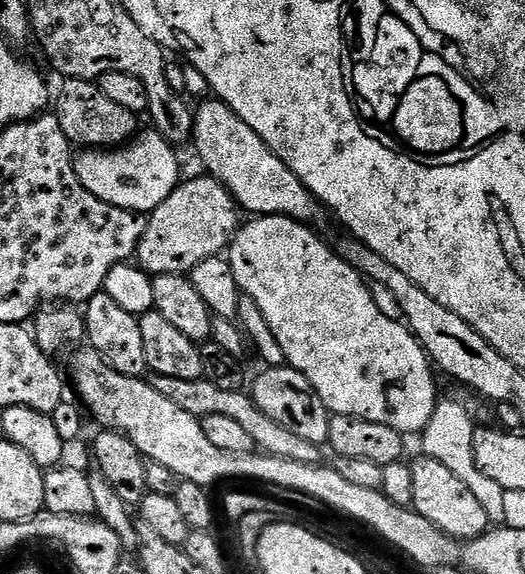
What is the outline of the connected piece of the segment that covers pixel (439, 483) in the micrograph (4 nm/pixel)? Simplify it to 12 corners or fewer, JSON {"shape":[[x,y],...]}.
{"shape":[[418,456],[413,510],[450,538],[478,538],[488,512],[440,460]]}

